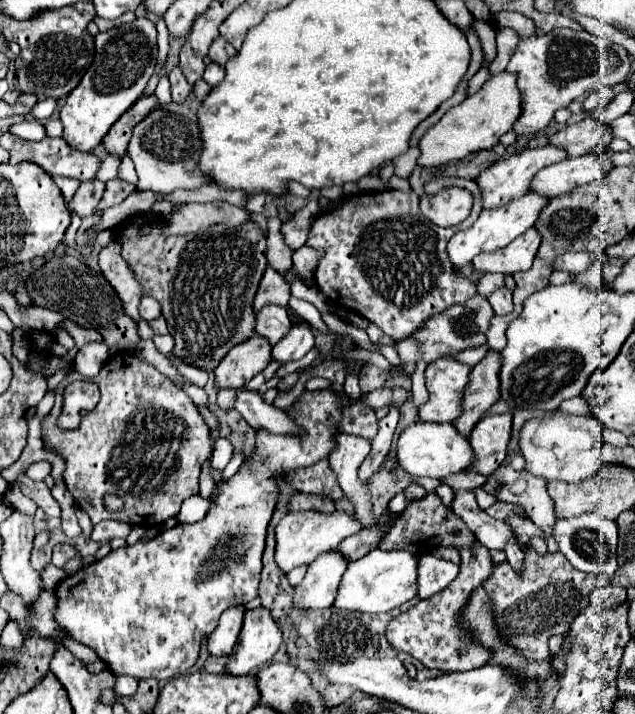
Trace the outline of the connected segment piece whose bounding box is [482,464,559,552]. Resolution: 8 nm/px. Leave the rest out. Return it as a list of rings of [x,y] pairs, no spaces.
[[[502,464],[500,468],[496,468],[496,470],[488,476],[488,480],[484,482],[482,488],[484,488],[488,494],[492,494],[496,500],[500,500],[500,502],[520,504],[520,506],[526,510],[528,518],[530,518],[538,528],[544,530],[544,534],[546,534],[546,544],[548,544],[548,552],[558,552],[559,548],[554,546],[554,540],[550,538],[550,526],[554,526],[554,522],[556,522],[556,514],[554,514],[552,498],[550,498],[548,492],[546,492],[546,482],[548,482],[548,480],[538,478],[538,476],[526,472],[526,470],[514,470],[510,464]]]

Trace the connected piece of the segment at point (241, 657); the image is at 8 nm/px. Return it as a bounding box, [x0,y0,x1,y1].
[224,608,282,676]

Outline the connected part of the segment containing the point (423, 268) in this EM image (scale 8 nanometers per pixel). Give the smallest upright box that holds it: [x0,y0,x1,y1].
[306,178,482,340]

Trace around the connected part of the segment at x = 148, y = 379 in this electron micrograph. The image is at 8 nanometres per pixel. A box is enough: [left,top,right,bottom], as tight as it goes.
[42,352,212,528]

